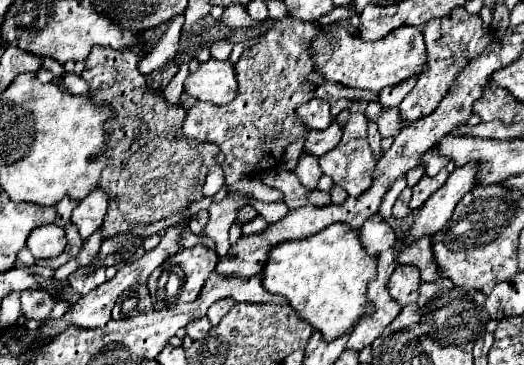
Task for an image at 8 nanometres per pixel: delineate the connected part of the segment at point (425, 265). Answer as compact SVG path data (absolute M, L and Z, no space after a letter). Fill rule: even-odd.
M430 236L418 238L414 244L402 248L396 252L400 264L412 264L420 270L422 282L436 282L442 274L440 268L436 266L434 254L432 254L432 240Z

